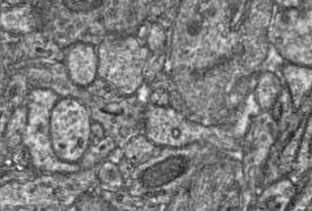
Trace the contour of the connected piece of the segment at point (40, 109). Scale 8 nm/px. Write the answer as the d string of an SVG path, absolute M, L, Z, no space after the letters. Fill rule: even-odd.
M30 88L25 105L27 124L22 144L30 153L30 166L39 173L71 173L81 169L79 162L66 162L55 154L50 137L50 116L61 97L48 88Z

